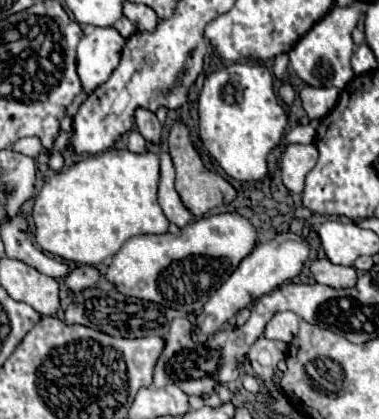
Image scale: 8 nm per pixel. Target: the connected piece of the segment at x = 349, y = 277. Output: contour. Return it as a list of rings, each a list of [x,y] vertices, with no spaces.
[[[328,258],[312,260],[310,274],[314,276],[314,280],[318,280],[318,284],[332,288],[348,288],[354,286],[354,280],[358,280],[358,272],[352,266],[332,264]]]

